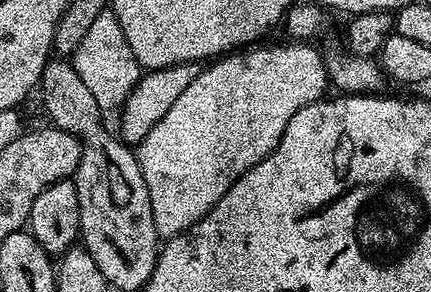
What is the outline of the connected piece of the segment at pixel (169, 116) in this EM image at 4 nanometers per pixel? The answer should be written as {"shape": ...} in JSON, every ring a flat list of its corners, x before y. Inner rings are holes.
{"shape":[[288,42,289,44,273,44,270,48,261,48,265,46,253,46,248,50,237,50,232,54,226,54,220,58,214,59,212,62,206,63,201,69,201,73,185,90,179,98,172,103,171,108,167,110,167,114,163,118,159,118,151,127,150,132,142,138,140,144,136,145,135,153,137,155,138,166,141,167,143,182,146,183,147,198,150,200,151,214,154,216,154,226,162,237,168,238,176,236,178,232,182,232,194,224,196,220,200,220,205,216,217,203,219,198,223,198,223,194,227,194,227,190,235,183,238,178,247,170,251,170,263,158,267,158,267,154,271,154,275,150,275,146,279,142,279,138,283,138,283,130,287,130,287,122,291,122,291,118,295,118,295,114,299,110,303,110,303,106,314,104,316,100,322,99,326,95,325,84,327,88,327,66,323,61,323,56,312,48,309,42]]}

